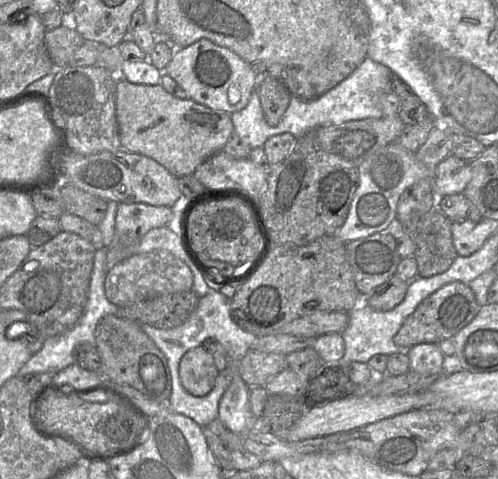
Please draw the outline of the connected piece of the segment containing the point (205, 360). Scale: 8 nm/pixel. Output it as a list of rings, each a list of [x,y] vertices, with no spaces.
[[[202,346],[189,350],[180,361],[181,384],[189,394],[195,397],[209,394],[219,374],[213,355]]]

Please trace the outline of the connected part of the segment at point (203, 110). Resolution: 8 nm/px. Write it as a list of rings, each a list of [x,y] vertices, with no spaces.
[[[117,75],[115,103],[121,147],[154,159],[176,177],[193,174],[200,164],[223,150],[234,132],[231,114],[177,98],[161,84],[134,84]]]

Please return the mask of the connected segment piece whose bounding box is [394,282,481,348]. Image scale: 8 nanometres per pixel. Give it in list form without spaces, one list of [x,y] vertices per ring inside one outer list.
[[[452,282],[444,285],[425,300],[408,316],[394,337],[394,343],[404,348],[412,348],[421,343],[436,343],[455,336],[468,325],[481,307],[468,284]]]

